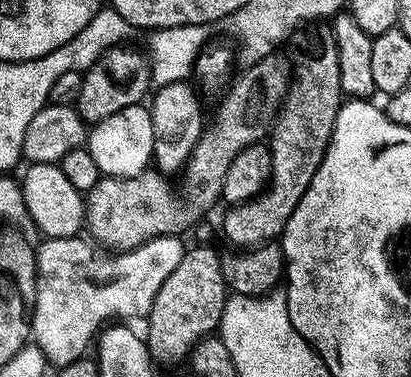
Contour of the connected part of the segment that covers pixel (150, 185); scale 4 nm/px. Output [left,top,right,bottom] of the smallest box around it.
[84,52,290,252]

